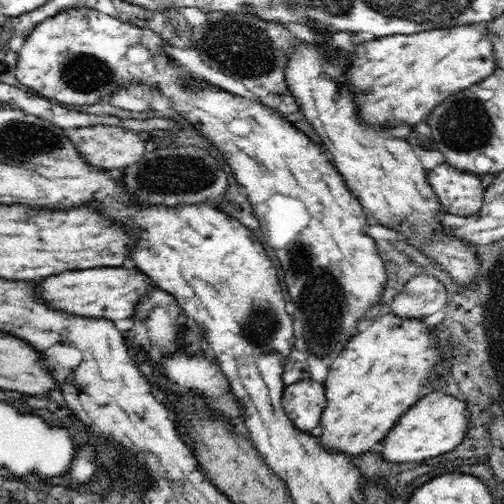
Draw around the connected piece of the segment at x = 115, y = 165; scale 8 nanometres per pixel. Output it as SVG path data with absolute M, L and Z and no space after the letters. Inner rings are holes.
M115 125L68 128L68 136L82 158L94 168L117 172L145 154L145 140L138 133Z

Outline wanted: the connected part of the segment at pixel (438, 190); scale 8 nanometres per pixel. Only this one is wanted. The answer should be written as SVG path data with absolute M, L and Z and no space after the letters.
M444 163L427 170L426 178L444 211L458 216L470 216L482 208L485 188L477 174L460 171Z

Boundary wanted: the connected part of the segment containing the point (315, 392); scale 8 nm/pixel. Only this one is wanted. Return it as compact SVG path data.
M311 378L298 380L285 386L281 403L294 426L310 433L320 425L320 418L327 403L324 384Z

